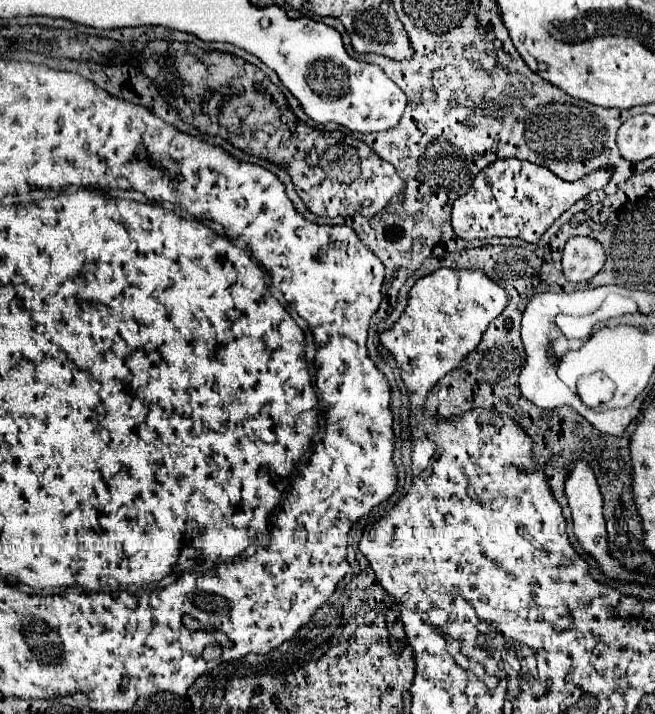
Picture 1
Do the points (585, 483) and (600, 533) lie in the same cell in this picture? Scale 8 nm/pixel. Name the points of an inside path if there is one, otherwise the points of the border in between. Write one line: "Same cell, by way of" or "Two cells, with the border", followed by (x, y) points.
Same cell, by way of (593, 508)

